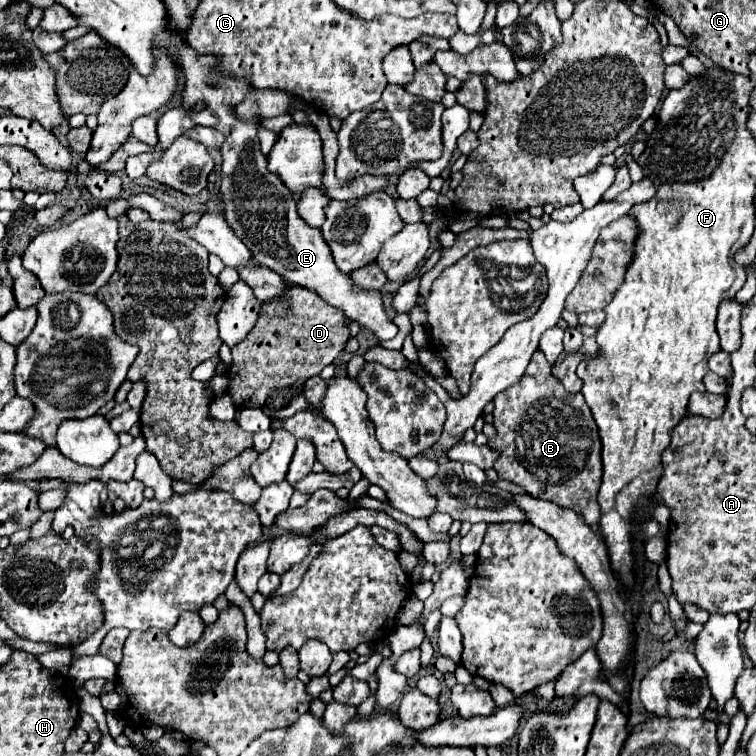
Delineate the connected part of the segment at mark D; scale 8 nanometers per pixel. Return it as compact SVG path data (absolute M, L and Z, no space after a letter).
M290 286L286 292L292 310L286 310L280 302L262 304L252 332L244 342L232 348L234 362L228 372L230 386L226 392L234 398L238 408L262 408L274 390L320 374L346 346L346 316L338 308L328 306L316 292L302 286Z

